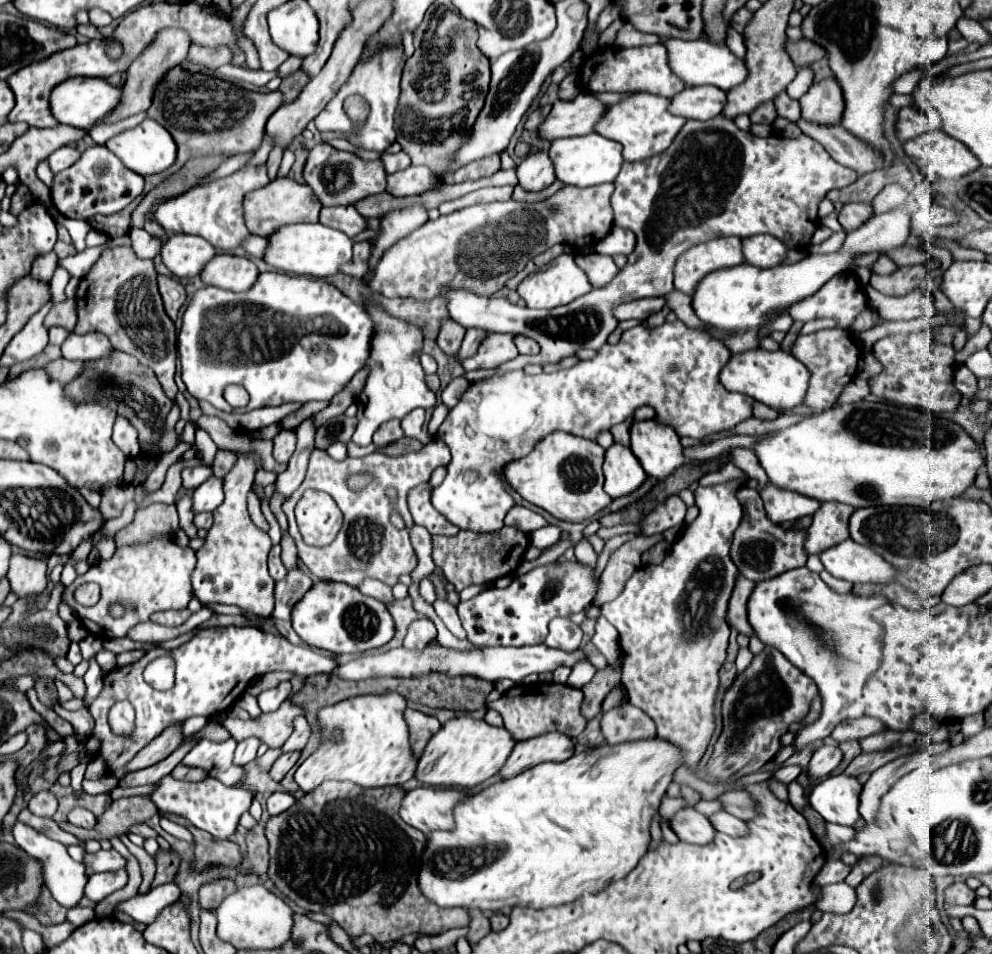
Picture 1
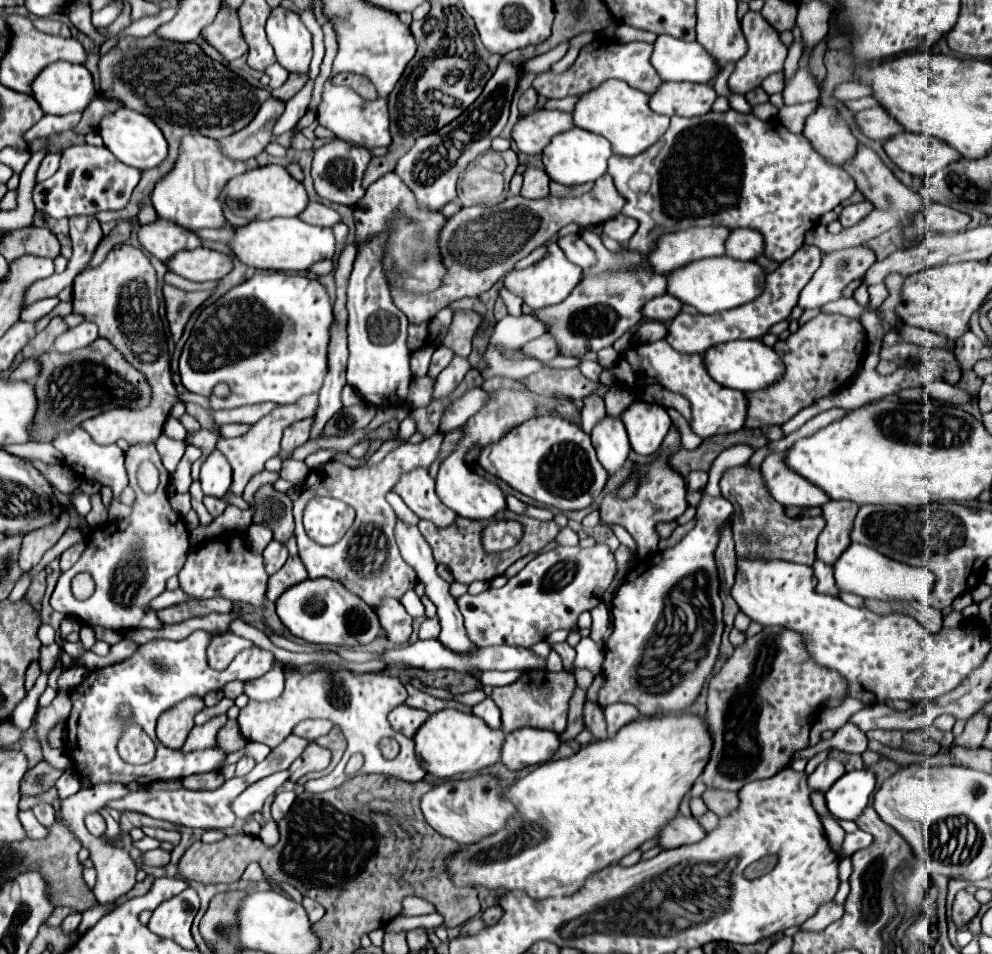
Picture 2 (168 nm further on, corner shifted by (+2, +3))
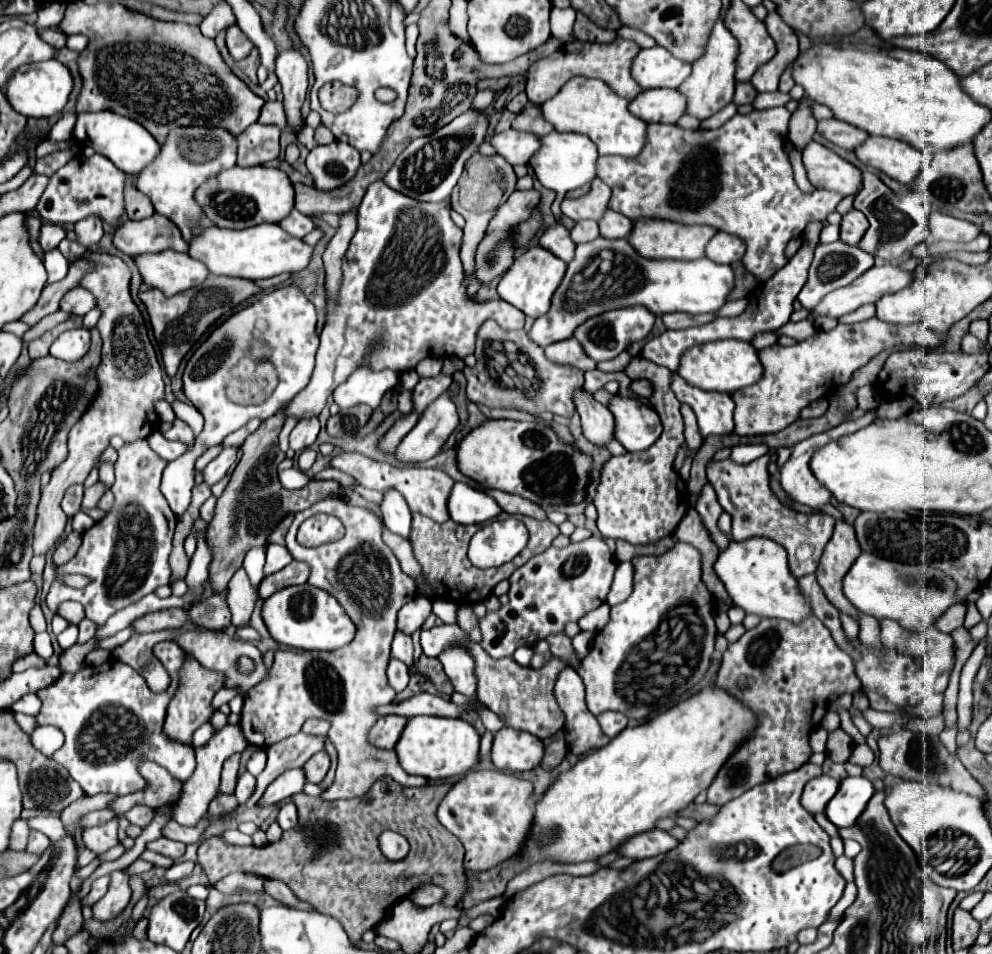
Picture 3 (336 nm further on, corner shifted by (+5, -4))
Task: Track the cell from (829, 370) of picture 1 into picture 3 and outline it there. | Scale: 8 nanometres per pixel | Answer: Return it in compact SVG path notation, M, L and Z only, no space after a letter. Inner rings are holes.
M872 317L854 325L838 325L832 331L820 331L812 339L796 343L792 347L772 345L758 351L762 363L762 379L752 383L750 387L742 387L742 391L730 393L736 403L734 409L734 433L736 435L768 435L782 431L790 423L798 419L800 409L810 405L810 401L822 397L828 389L846 385L852 373L864 367L872 357L890 347L908 347L918 345L924 349L938 347L938 335L934 331L926 331L926 327L906 325L898 327L892 323L882 323Z

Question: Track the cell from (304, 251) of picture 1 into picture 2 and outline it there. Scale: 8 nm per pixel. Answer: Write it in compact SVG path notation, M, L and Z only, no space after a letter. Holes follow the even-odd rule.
M301 218L253 220L253 224L237 228L237 236L229 248L239 256L241 262L261 270L307 272L315 262L335 256L335 236L331 228L309 226Z

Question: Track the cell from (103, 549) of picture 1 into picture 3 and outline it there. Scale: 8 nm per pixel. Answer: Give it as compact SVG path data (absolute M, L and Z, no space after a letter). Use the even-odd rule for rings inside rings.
M109 462L103 463L99 468L99 479L110 489L115 481L114 468Z

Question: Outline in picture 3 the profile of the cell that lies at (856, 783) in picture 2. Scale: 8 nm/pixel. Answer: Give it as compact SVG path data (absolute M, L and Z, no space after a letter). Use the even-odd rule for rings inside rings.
M846 777L840 781L838 793L830 799L826 807L828 819L840 829L856 823L860 813L866 809L866 803L874 795L874 787L864 777Z

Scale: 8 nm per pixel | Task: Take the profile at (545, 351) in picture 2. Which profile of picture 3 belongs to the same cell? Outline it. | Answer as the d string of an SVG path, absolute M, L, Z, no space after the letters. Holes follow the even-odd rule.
M574 337L572 339L566 339L566 341L552 343L544 351L546 351L546 357L550 361L554 361L554 363L566 363L566 365L578 367L584 373L596 369L596 361L590 359L586 355L586 351L582 351L582 345Z

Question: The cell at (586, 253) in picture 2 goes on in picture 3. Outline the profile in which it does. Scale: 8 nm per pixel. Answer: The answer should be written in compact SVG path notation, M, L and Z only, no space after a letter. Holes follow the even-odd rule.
M554 223L550 227L546 227L542 231L542 235L538 237L540 247L548 249L550 253L554 253L556 257L560 257L562 261L572 261L574 257L574 241L570 239L570 231L562 225L562 223Z

